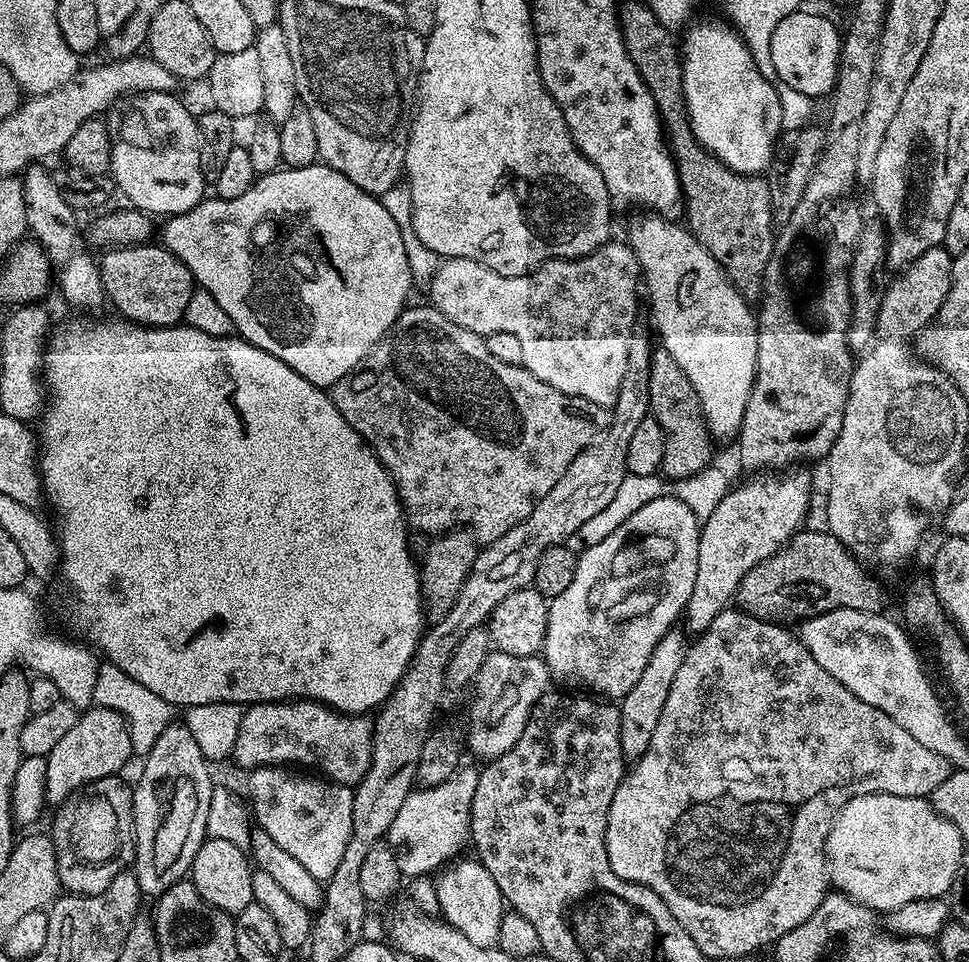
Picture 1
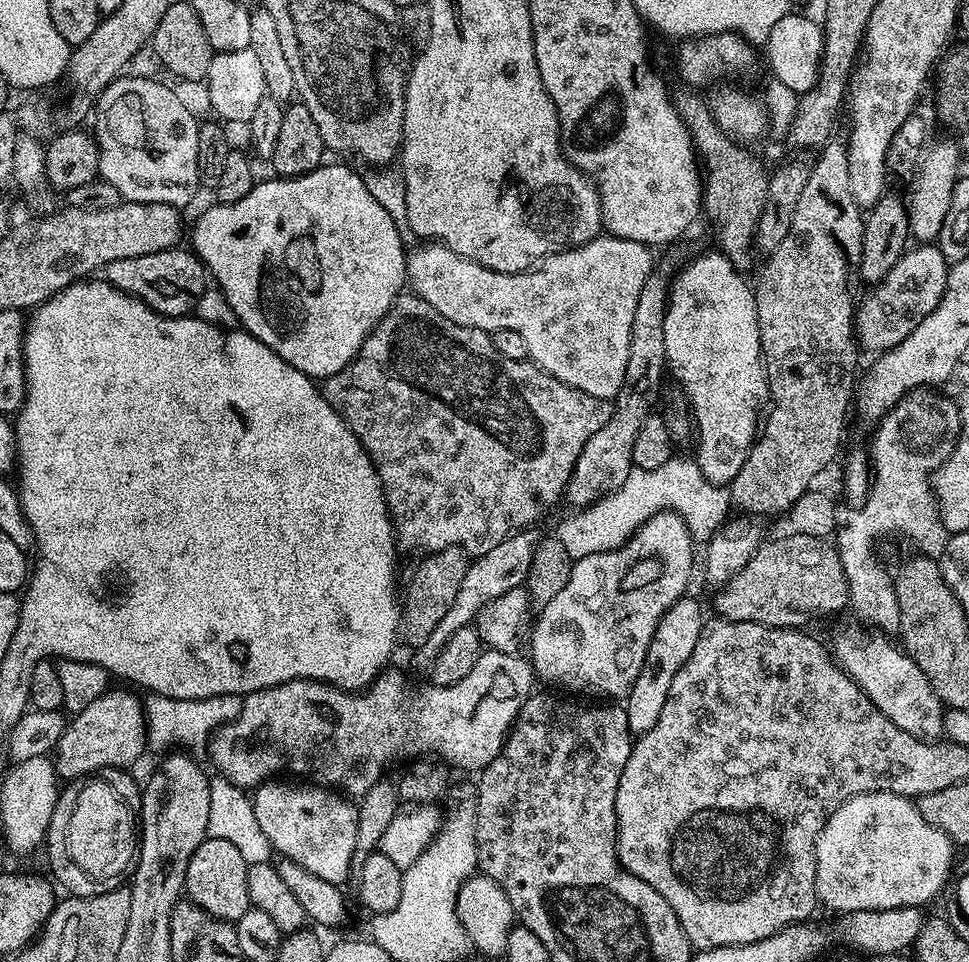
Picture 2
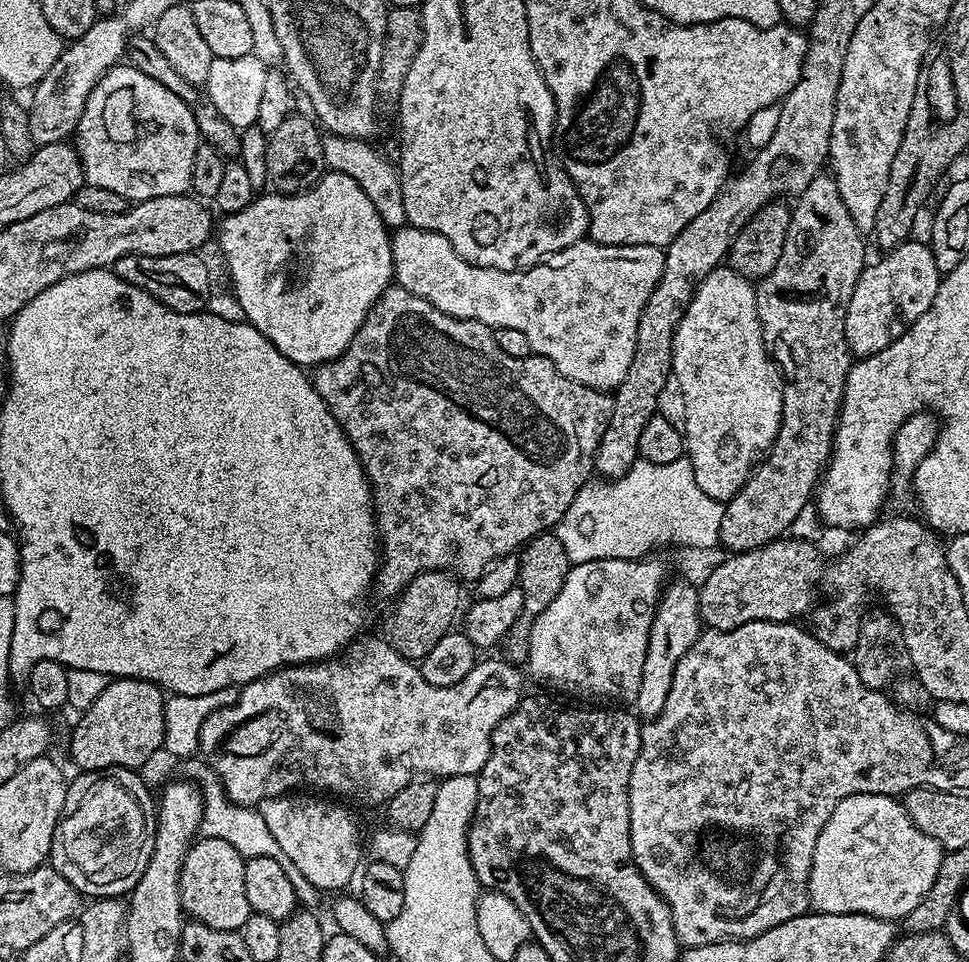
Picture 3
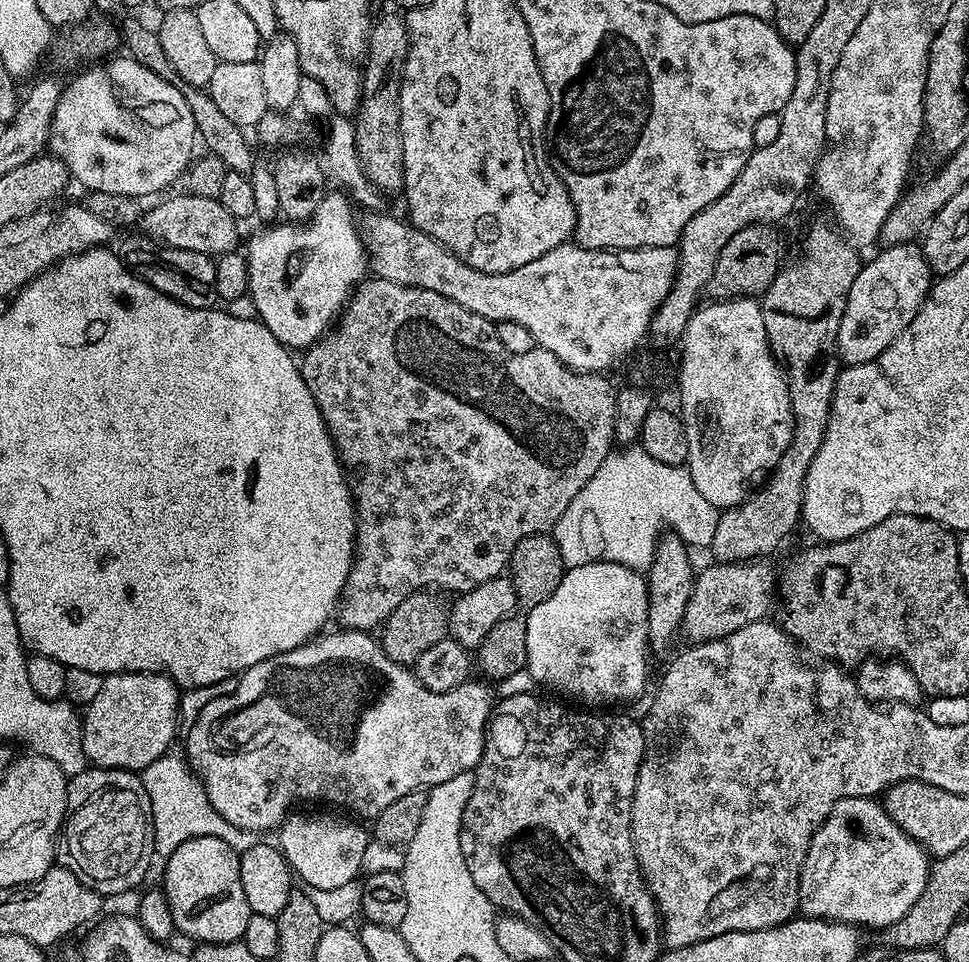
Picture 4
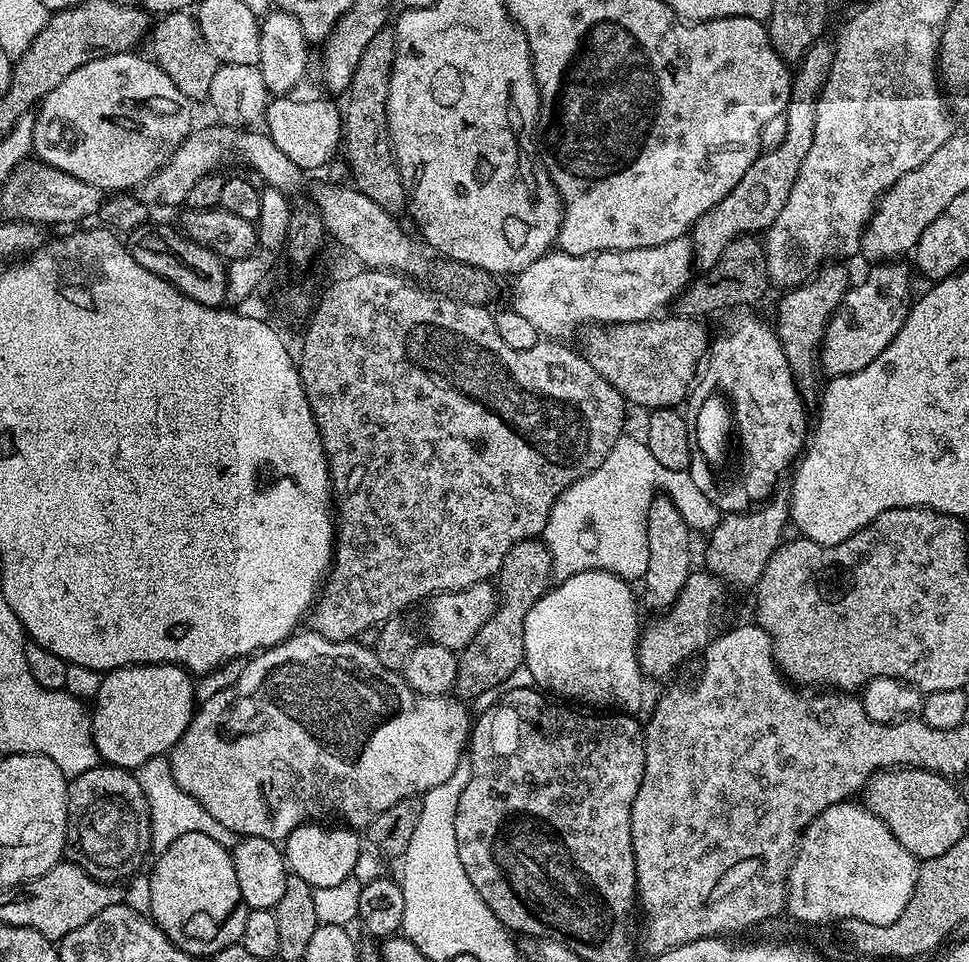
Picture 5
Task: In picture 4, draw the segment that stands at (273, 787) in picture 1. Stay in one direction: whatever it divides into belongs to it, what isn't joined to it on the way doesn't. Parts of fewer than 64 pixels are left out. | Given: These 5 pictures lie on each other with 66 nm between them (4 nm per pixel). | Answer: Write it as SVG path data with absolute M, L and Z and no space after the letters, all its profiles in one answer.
M296 816L288 819L278 829L278 847L286 862L304 884L318 890L333 890L346 882L357 879L362 872L362 854L370 841L369 833L363 832L348 820L335 820L332 816Z

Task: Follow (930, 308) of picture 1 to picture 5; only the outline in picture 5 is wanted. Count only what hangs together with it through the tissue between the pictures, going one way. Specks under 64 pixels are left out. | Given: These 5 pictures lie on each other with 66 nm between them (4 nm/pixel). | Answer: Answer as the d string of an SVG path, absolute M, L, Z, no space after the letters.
M904 262L877 263L861 284L853 283L845 292L843 302L836 307L826 326L824 341L820 343L820 366L825 377L854 374L870 366L870 362L894 342L898 330L902 330L902 322L906 322L914 295L908 268L900 263Z

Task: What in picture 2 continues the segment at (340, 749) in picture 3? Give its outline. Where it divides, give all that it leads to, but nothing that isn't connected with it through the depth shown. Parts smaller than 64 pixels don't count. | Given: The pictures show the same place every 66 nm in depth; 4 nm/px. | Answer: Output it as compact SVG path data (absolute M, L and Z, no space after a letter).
M481 651L474 670L449 688L427 686L416 704L408 701L408 684L400 672L385 670L363 690L345 690L320 680L291 680L273 688L263 688L243 697L241 713L212 733L207 755L216 763L215 771L245 790L255 790L271 781L279 772L293 772L293 777L307 778L317 785L335 790L349 798L359 798L379 780L385 779L384 767L391 756L401 752L407 758L427 754L456 768L484 769L502 750L522 706L533 695L534 673L523 655L511 652Z

